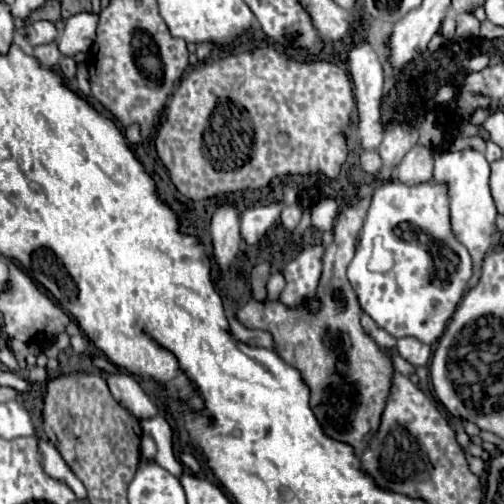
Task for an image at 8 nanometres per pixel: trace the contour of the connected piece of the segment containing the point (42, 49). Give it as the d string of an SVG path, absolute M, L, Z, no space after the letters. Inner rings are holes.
M51 41L51 43L47 43L47 45L35 47L33 57L37 57L39 63L45 65L45 67L55 67L57 61L59 61L59 57L61 57L61 51L59 51L59 47L57 47L57 41Z

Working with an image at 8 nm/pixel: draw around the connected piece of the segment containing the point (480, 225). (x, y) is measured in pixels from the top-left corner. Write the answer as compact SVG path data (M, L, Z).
M467 147L463 151L435 151L433 153L433 177L437 181L447 181L449 201L451 201L451 225L459 241L469 249L473 257L473 279L469 285L475 285L481 275L481 259L489 245L501 235L495 227L497 209L489 191L489 161L481 151Z

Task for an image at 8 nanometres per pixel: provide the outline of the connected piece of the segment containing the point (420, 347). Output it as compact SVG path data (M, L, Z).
M403 337L397 341L397 351L403 359L407 359L413 367L427 365L431 359L431 347L417 341L415 337Z

